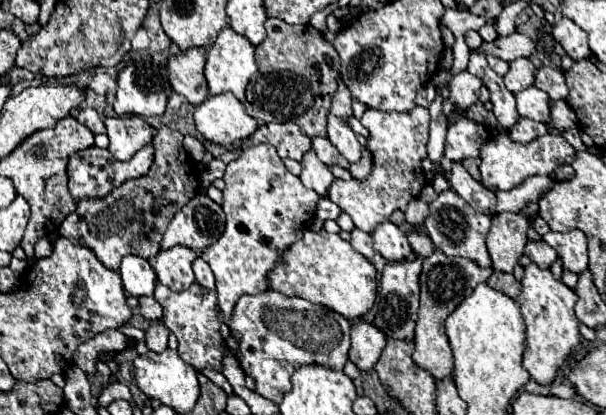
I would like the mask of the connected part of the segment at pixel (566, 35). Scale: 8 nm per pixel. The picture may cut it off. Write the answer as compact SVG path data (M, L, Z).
M562 16L552 28L552 36L566 48L566 54L572 56L574 60L588 58L590 54L588 34L580 26L576 26L570 18Z

